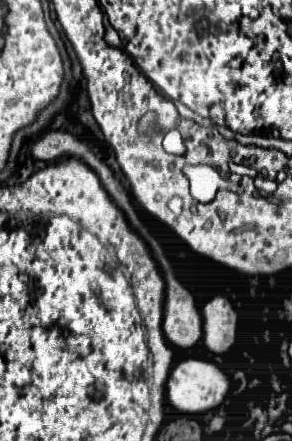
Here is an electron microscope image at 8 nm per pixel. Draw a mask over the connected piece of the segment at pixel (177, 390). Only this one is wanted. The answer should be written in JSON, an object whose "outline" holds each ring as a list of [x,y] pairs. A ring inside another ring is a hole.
{"outline":[[[197,358],[181,360],[171,370],[171,374],[167,378],[167,384],[165,384],[167,402],[183,414],[201,414],[201,412],[213,410],[223,402],[227,392],[229,392],[227,376],[213,362],[205,362],[205,360],[197,360]]]}

